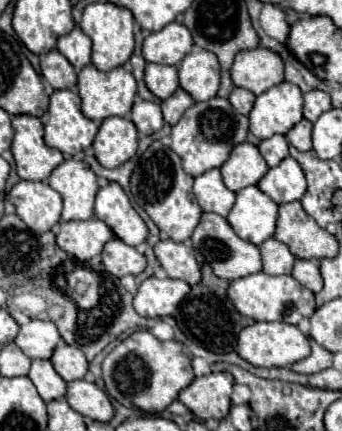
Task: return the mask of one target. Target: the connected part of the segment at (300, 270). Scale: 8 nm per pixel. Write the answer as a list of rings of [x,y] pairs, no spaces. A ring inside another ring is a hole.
[[[296,258],[294,268],[292,268],[292,276],[312,292],[322,290],[322,276],[320,276],[318,260],[300,260],[300,258]]]

